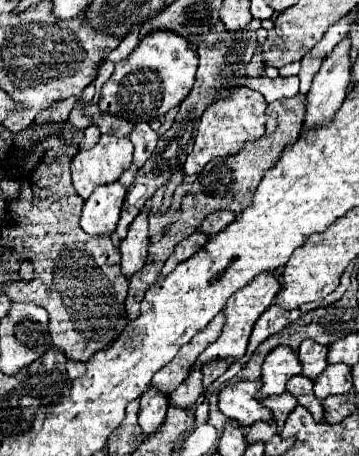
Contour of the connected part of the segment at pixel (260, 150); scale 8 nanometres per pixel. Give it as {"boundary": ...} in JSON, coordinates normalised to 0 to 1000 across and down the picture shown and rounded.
{"boundary":[[[825,206],[819,215],[797,215],[797,219],[769,219],[758,228],[747,228],[741,237],[741,289],[730,303],[691,311],[663,338],[635,342],[635,346],[602,346],[591,355],[579,355],[568,364],[568,373],[552,382],[552,390],[540,395],[529,421],[507,434],[507,452],[501,452],[501,474],[485,491],[474,491],[451,522],[435,535],[418,535],[412,544],[412,570],[401,579],[401,588],[390,596],[379,596],[362,614],[357,614],[357,649],[351,649],[351,689],[362,702],[390,693],[390,662],[407,645],[407,636],[435,618],[446,588],[457,583],[457,575],[468,570],[468,561],[485,553],[490,535],[513,522],[524,522],[535,509],[546,509],[563,491],[563,482],[602,465],[602,461],[641,461],[652,469],[669,469],[674,461],[685,461],[702,447],[702,430],[724,404],[724,395],[735,390],[735,382],[780,351],[791,325],[825,307],[841,285],[841,259],[847,259],[847,232],[852,232],[852,211],[847,206]]]}

